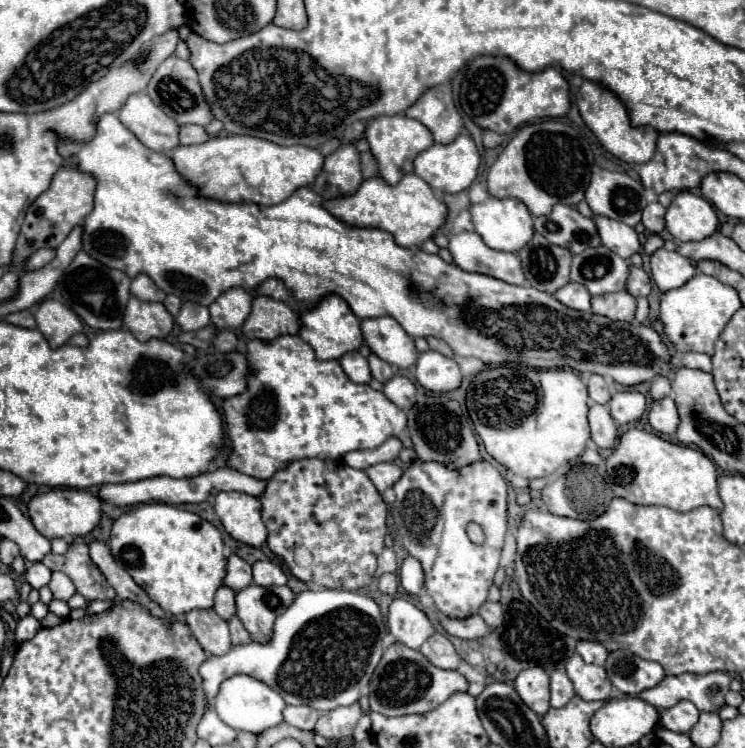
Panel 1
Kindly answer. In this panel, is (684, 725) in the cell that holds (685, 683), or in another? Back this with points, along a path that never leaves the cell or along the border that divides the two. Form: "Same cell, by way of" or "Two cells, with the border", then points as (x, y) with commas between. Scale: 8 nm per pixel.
Two cells, with the border (660, 712), (672, 708), (678, 702), (689, 700), (701, 713)

